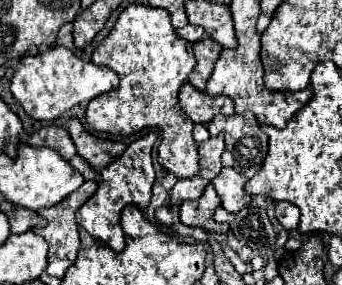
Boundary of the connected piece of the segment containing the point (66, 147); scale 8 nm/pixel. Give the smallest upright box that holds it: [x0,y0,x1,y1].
[26,125,76,161]

